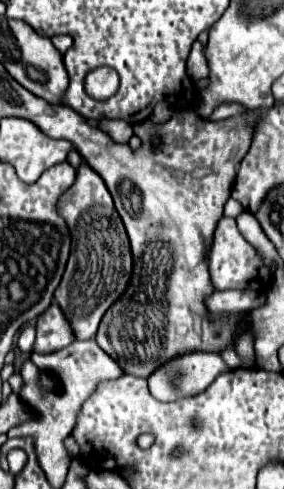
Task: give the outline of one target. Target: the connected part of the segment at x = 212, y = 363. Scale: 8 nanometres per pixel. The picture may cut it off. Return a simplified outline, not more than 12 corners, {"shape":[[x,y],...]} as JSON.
{"shape":[[186,352],[158,366],[160,402],[196,396],[228,366],[212,352]]}

